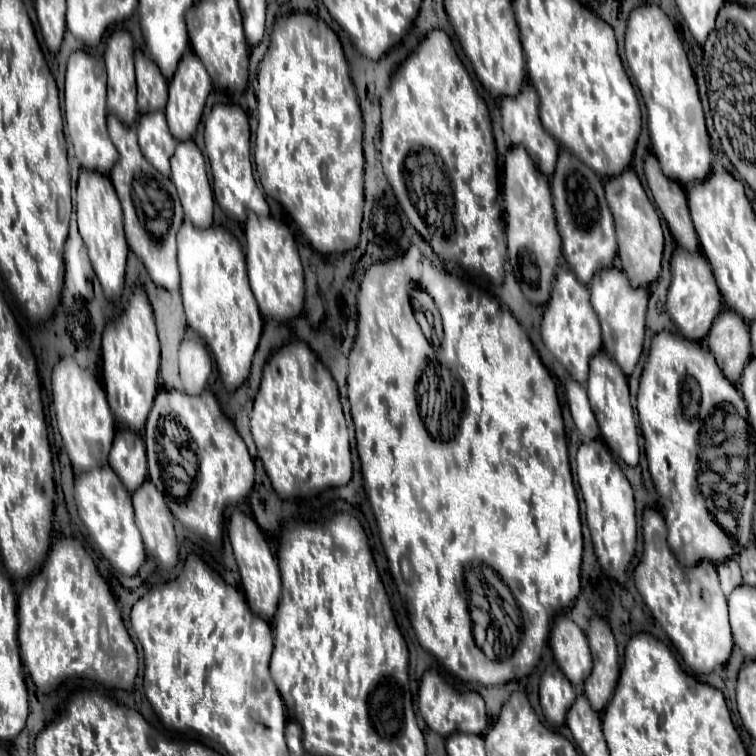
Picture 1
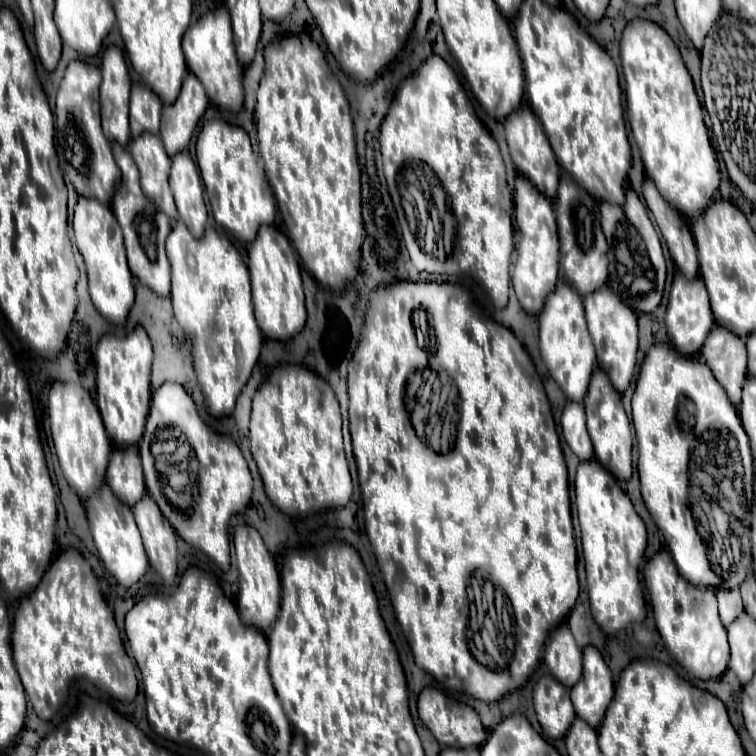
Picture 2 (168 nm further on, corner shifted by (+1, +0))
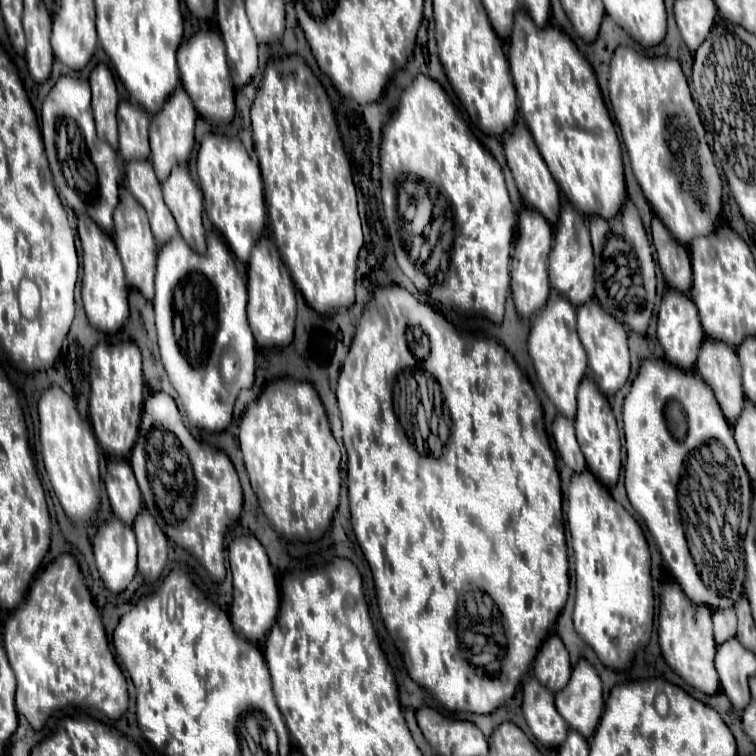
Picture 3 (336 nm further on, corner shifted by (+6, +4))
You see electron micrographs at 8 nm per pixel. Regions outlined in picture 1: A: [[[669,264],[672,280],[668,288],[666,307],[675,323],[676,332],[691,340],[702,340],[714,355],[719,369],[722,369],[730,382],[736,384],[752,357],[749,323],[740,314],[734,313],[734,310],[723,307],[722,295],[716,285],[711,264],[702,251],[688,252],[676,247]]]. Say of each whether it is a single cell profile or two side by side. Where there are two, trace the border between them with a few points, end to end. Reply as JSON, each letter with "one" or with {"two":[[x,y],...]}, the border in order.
{"A":{"two":[[723,307],[712,321],[708,332],[702,340]]}}

